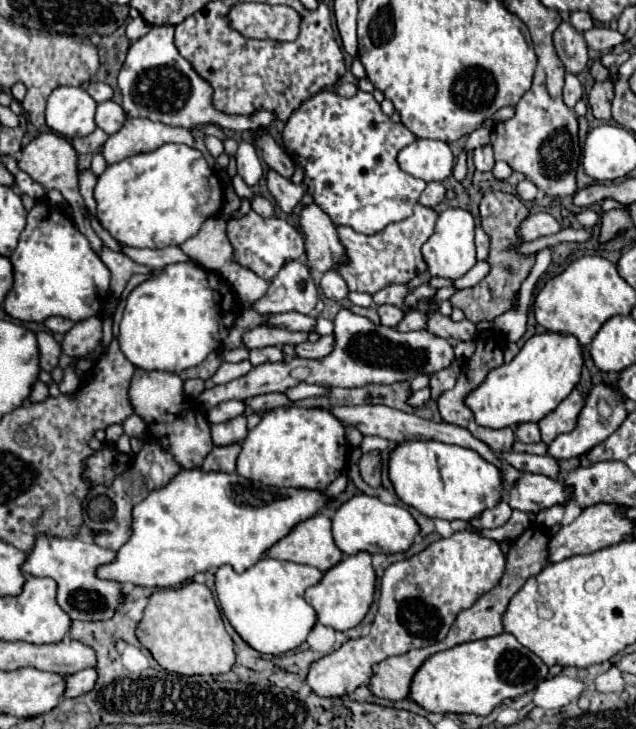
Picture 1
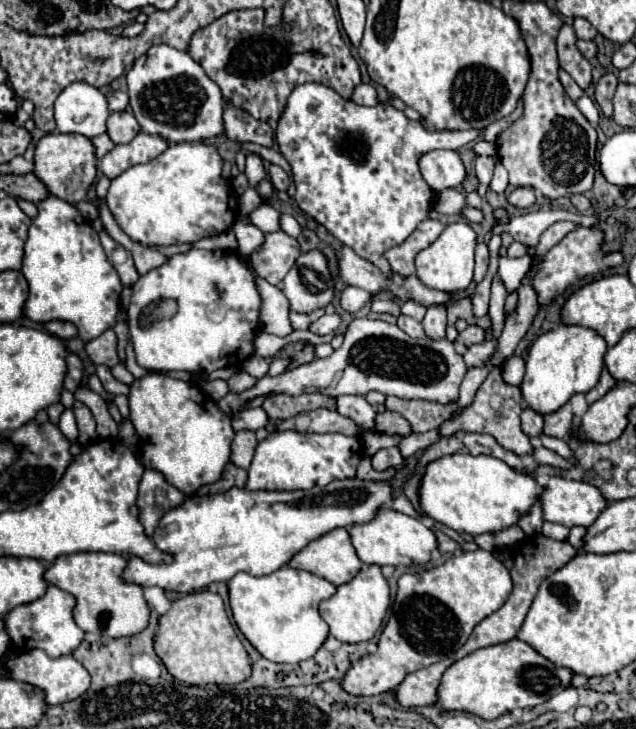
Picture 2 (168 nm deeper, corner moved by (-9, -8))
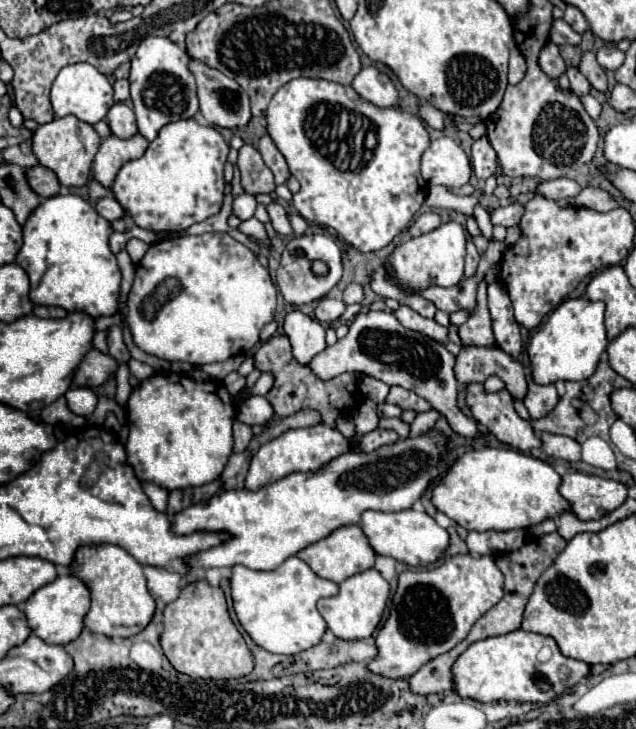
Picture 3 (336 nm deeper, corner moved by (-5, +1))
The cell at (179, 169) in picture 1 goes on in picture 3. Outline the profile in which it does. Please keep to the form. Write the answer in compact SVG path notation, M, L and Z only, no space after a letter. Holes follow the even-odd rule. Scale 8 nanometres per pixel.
M182 119L168 123L158 133L146 153L128 161L116 175L110 187L114 199L124 207L126 215L142 229L148 231L184 231L194 223L202 223L222 209L224 201L224 163L228 159L228 145L214 127L202 127L196 119Z

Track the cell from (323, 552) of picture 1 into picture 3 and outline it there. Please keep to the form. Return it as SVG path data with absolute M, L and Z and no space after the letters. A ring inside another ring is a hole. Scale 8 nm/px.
M344 525L334 529L328 537L304 547L302 551L296 553L302 561L306 561L310 565L310 569L324 579L330 579L334 583L342 583L344 579L348 579L350 575L356 575L358 571L370 569L374 567L374 557L376 553L372 551L372 547L366 543L366 537L362 535L362 529L358 525Z

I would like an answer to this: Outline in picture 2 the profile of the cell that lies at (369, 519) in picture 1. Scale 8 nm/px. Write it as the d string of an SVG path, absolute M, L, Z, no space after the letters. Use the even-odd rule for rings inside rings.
M382 508L376 518L366 524L354 524L348 528L352 544L364 564L378 566L420 566L430 560L432 550L436 550L436 536L420 520L400 514L392 508Z

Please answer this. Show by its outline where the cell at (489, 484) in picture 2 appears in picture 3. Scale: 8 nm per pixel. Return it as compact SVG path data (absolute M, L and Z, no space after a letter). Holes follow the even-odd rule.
M514 449L466 451L432 489L432 503L468 531L508 531L532 527L560 515L568 505L558 493L560 475L544 461Z

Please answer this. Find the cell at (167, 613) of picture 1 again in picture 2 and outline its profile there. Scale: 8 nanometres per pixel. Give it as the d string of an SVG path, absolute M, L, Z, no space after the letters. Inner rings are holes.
M210 590L190 592L172 602L172 608L164 616L160 616L160 632L154 640L154 650L168 668L168 672L186 684L240 684L250 678L250 658L242 642L238 640L234 626L228 620L222 598Z

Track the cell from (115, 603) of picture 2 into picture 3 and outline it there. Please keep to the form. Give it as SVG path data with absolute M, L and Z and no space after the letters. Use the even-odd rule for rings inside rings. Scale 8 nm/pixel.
M90 545L80 547L68 565L70 575L78 577L90 589L92 605L84 615L84 625L90 631L108 637L132 637L140 633L152 619L156 603L146 589L146 577L140 563L118 545Z

